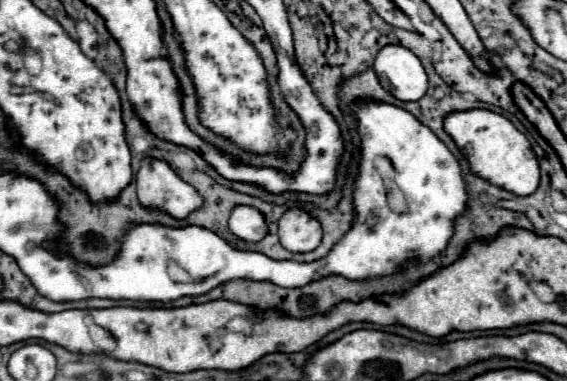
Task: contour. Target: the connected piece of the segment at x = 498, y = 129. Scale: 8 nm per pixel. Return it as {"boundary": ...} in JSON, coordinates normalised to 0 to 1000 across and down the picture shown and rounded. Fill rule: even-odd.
{"boundary":[[[868,289],[797,294],[783,315],[783,336],[825,415],[832,451],[843,457],[847,467],[857,467],[868,483],[896,504],[907,504],[914,514],[931,514],[949,493],[952,446],[949,446],[949,420],[935,388],[935,373],[885,299],[875,299]]]}

